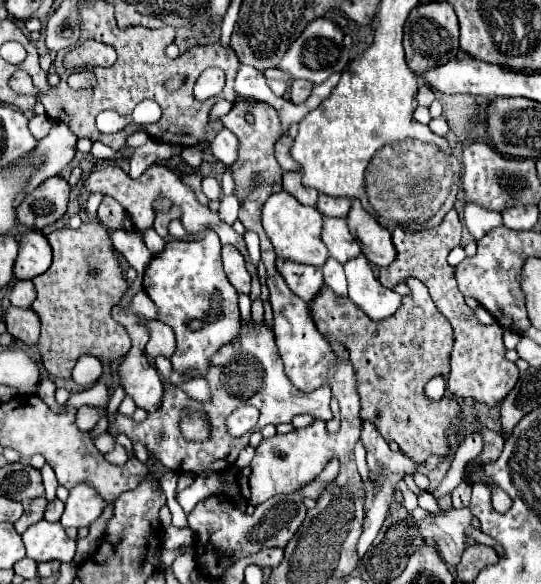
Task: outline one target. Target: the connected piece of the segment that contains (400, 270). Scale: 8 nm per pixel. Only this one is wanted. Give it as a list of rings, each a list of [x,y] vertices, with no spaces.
[[[449,210],[443,222],[435,228],[425,228],[419,232],[405,232],[401,226],[393,228],[393,244],[397,248],[397,258],[391,266],[379,268],[379,280],[383,286],[395,286],[403,282],[409,276],[419,278],[433,298],[437,310],[451,322],[455,330],[455,346],[451,356],[451,372],[447,378],[447,388],[453,392],[453,396],[473,398],[489,408],[501,404],[501,400],[513,390],[519,368],[515,362],[509,362],[505,358],[505,344],[503,344],[503,332],[499,324],[483,326],[475,320],[471,308],[465,304],[463,294],[457,288],[455,270],[447,264],[447,254],[461,244],[461,220],[455,210]]]

